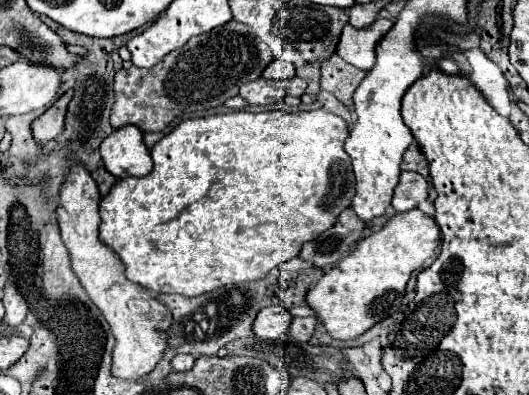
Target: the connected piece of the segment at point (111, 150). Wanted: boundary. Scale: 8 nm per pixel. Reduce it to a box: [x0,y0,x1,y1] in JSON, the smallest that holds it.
[100,126,152,180]

